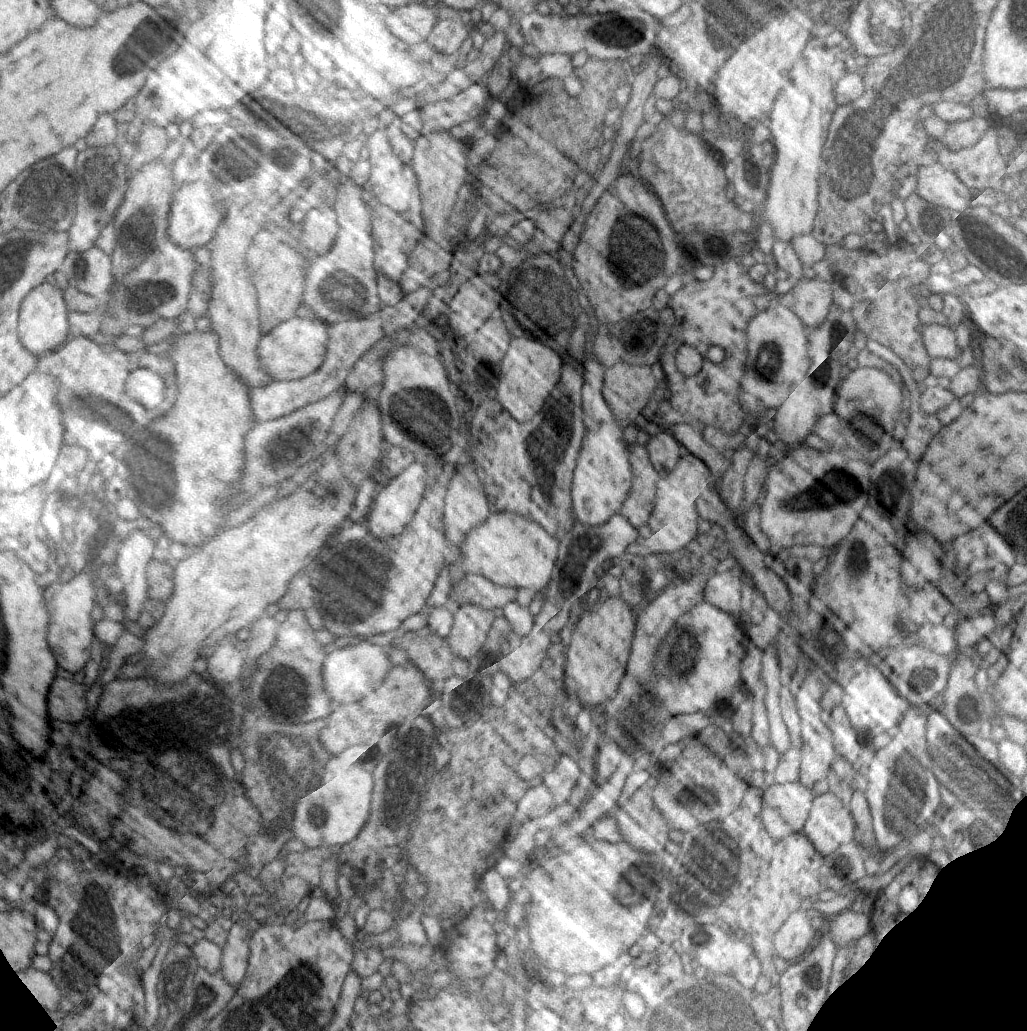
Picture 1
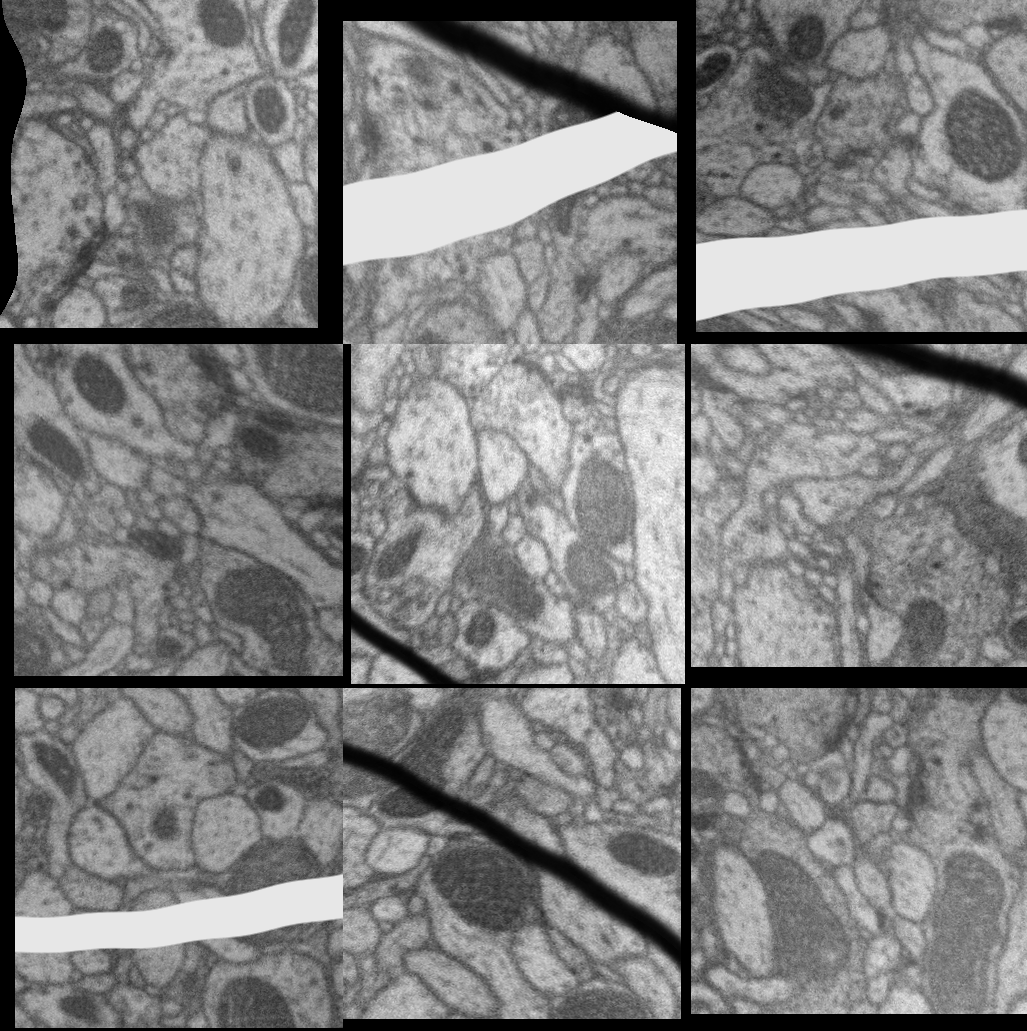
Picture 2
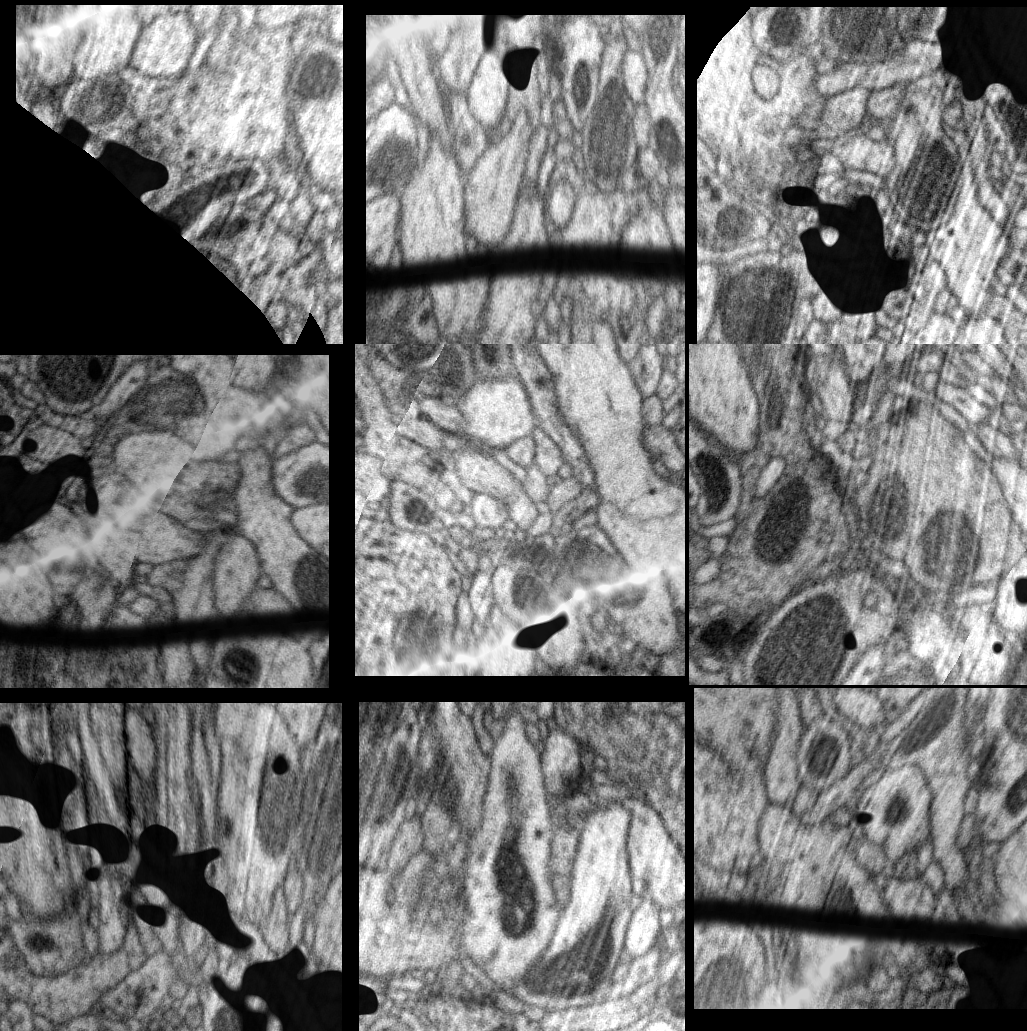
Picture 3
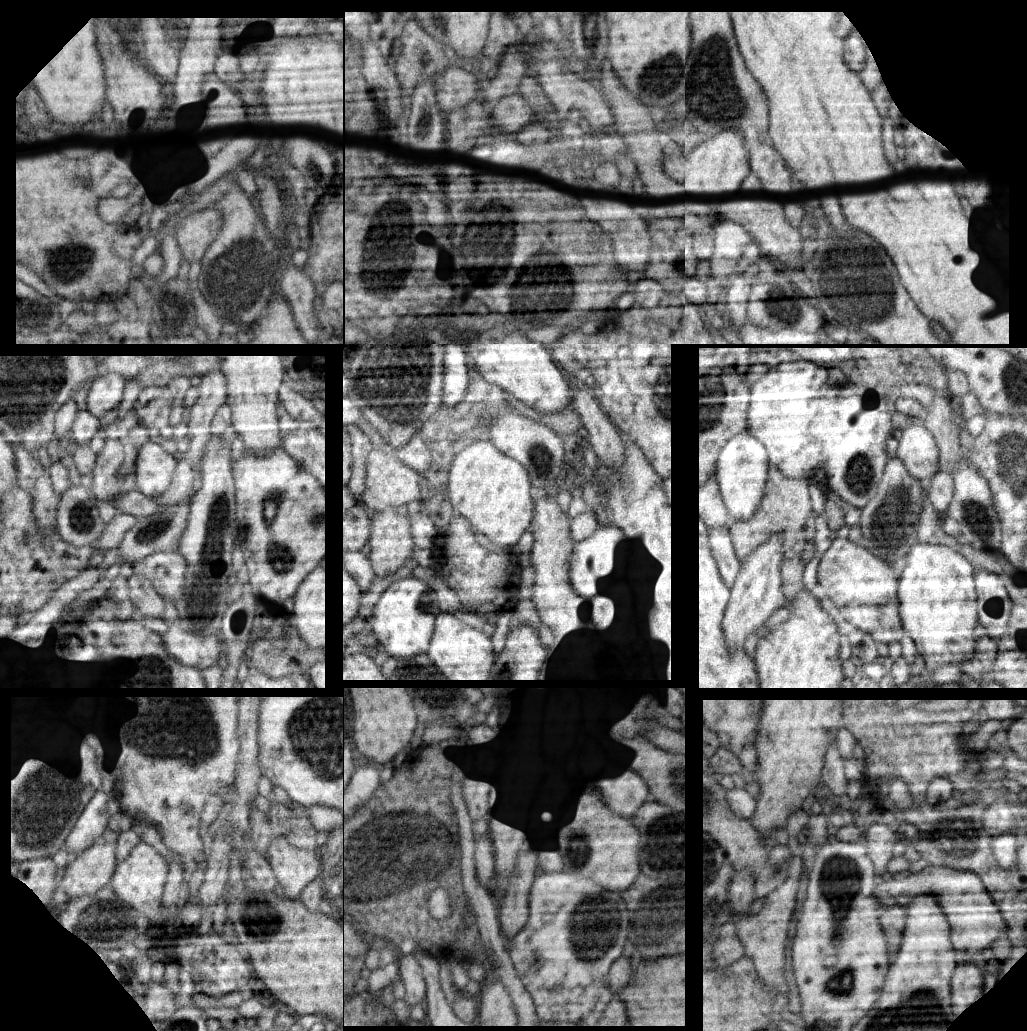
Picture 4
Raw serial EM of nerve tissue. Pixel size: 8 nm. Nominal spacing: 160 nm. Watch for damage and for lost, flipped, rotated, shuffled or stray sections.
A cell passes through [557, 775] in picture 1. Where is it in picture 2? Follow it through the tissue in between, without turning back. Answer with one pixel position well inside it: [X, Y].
[885, 634]

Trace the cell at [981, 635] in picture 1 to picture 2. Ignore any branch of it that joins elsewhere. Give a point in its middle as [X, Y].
[102, 136]

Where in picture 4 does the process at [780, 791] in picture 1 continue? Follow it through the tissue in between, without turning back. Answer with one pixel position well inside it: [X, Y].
[139, 878]

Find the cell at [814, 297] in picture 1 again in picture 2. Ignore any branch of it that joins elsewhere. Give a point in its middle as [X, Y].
[115, 463]

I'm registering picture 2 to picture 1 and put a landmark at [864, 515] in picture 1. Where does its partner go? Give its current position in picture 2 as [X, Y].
[262, 63]

